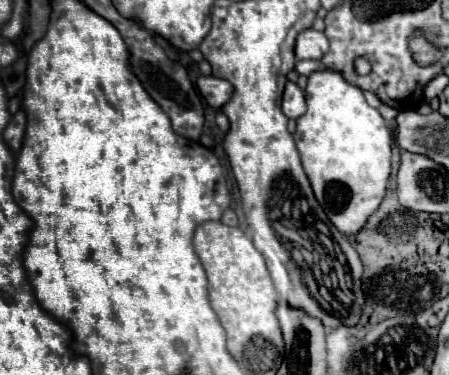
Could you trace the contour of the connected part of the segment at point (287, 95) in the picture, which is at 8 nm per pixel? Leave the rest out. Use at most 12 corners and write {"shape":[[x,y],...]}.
{"shape":[[288,82],[282,96],[286,118],[306,112],[304,92]]}

